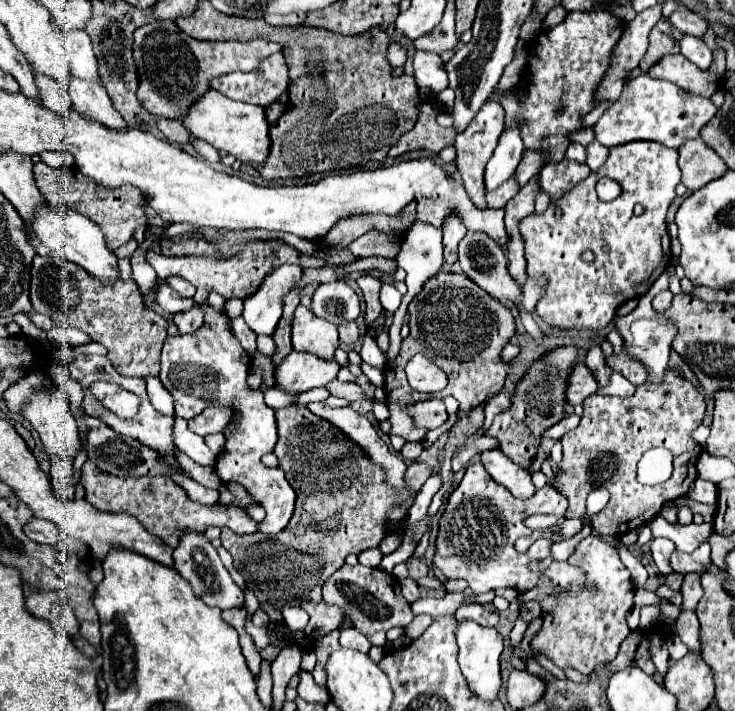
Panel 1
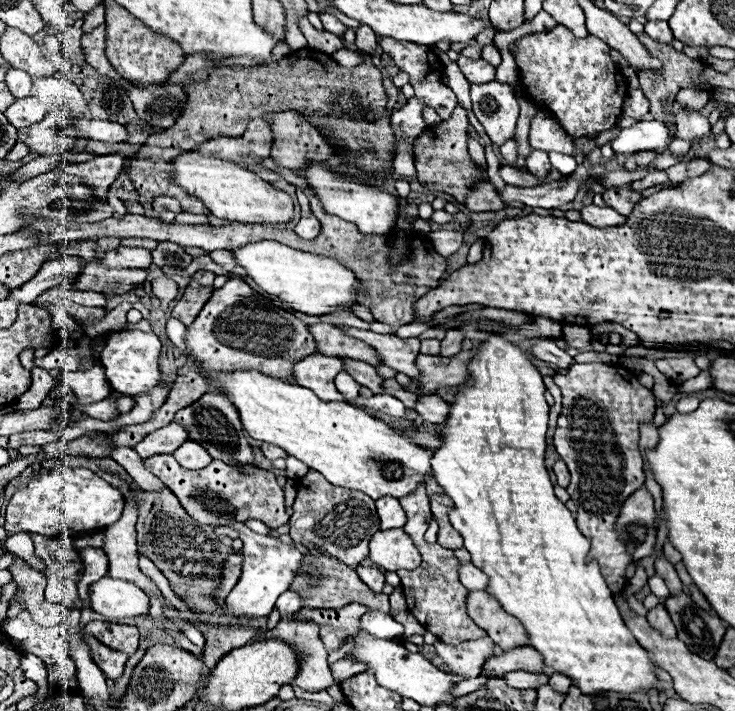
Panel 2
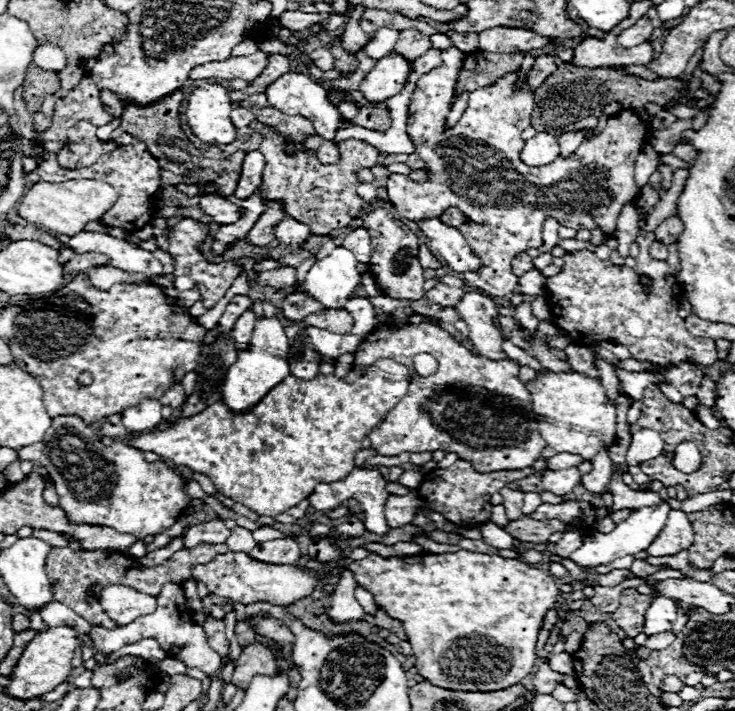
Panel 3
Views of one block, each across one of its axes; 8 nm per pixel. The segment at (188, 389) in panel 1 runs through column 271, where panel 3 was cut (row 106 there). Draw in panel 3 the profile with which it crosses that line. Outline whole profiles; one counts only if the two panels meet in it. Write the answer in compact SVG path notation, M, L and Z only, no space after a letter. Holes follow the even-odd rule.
M458 48L442 50L444 64L440 68L434 68L426 72L414 88L414 94L410 98L408 106L408 136L416 148L416 154L426 164L426 182L410 180L408 175L390 174L387 180L386 190L388 200L394 204L398 216L408 220L420 220L420 218L436 218L442 214L442 210L456 206L470 218L470 238L466 238L470 250L480 258L482 268L476 272L464 274L464 282L468 286L482 288L490 296L506 296L514 292L518 286L518 276L512 274L512 258L530 250L540 248L542 242L542 228L546 218L556 218L558 224L582 230L582 228L596 228L600 226L606 236L616 236L616 220L622 210L622 206L630 200L634 200L640 192L640 188L634 184L634 164L638 154L644 148L646 132L648 128L640 124L638 116L632 110L620 110L618 116L608 120L608 126L602 134L594 136L594 132L588 132L586 140L580 144L580 148L570 158L558 156L558 160L532 168L526 166L520 160L522 152L522 130L530 126L530 112L534 108L534 92L530 92L528 84L522 92L514 94L514 80L518 72L512 72L510 76L504 76L492 86L486 86L482 90L474 90L470 94L470 106L458 120L454 128L446 130L446 116L454 104L458 74L462 70L462 52Z

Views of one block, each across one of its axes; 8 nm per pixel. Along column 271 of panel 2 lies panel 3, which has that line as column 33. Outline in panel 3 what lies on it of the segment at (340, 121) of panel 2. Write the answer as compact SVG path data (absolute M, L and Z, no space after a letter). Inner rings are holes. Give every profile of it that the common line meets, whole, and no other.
M30 64L30 68L26 70L26 80L22 84L22 90L24 90L22 98L28 112L38 112L38 108L42 106L42 100L48 94L56 92L58 88L60 88L60 80L56 72L48 72Z

